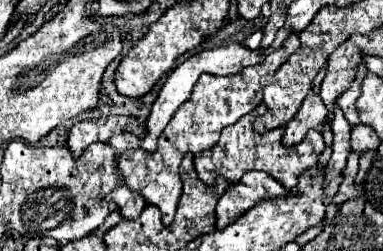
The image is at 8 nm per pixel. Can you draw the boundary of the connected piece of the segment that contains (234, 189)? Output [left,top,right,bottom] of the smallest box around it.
[217,170,287,228]

